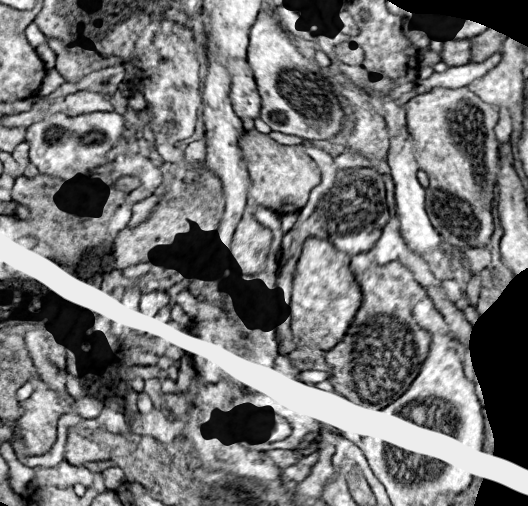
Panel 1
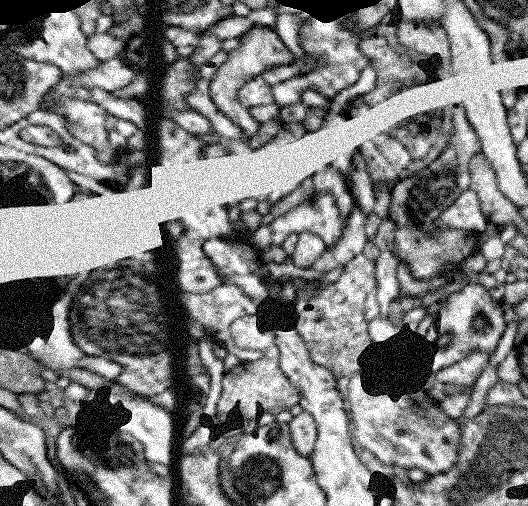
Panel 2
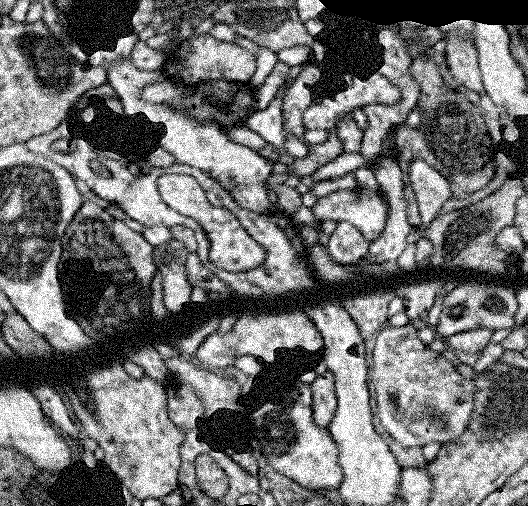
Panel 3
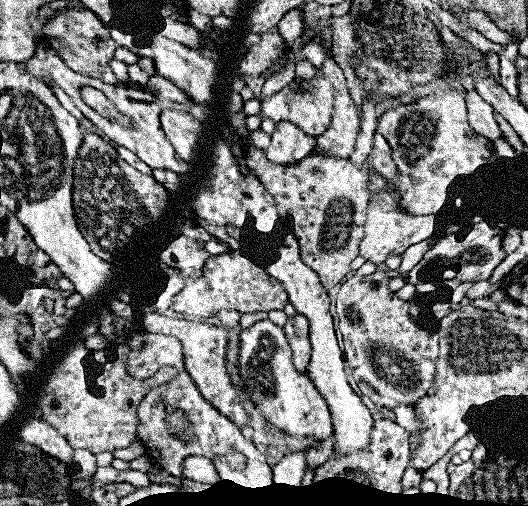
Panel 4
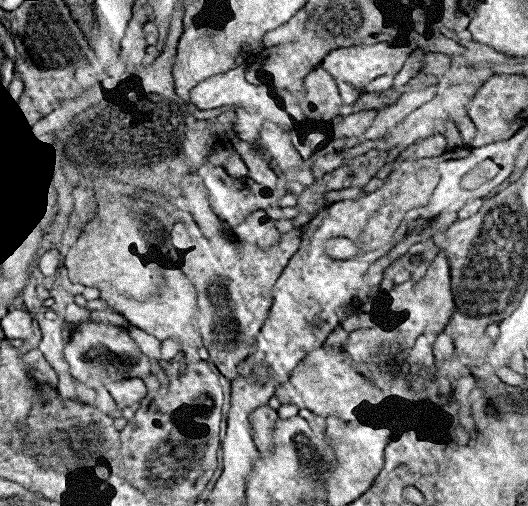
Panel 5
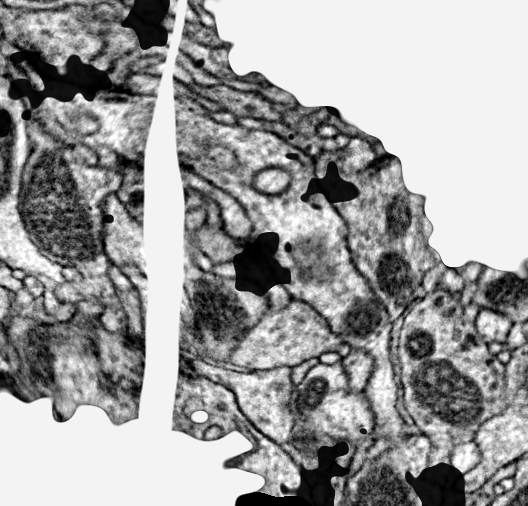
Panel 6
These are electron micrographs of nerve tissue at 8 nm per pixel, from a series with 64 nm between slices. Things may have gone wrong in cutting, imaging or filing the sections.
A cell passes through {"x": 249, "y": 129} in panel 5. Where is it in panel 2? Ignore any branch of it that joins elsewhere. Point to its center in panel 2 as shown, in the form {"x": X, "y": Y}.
{"x": 293, "y": 113}

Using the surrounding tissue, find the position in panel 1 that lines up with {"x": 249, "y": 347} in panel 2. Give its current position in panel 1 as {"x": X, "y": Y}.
{"x": 263, "y": 230}

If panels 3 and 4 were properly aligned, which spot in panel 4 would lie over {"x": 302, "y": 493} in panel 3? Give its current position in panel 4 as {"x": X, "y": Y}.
{"x": 291, "y": 450}

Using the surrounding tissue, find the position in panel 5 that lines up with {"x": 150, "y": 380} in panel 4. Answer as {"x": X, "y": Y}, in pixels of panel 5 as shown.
{"x": 416, "y": 477}

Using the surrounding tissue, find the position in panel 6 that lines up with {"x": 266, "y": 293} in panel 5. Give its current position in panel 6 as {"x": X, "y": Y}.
{"x": 351, "y": 231}

